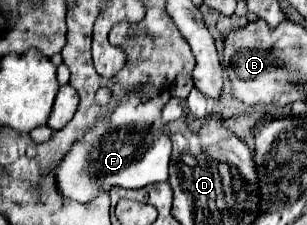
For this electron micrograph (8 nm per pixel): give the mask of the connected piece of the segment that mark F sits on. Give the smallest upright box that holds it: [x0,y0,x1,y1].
[55,86,171,202]

